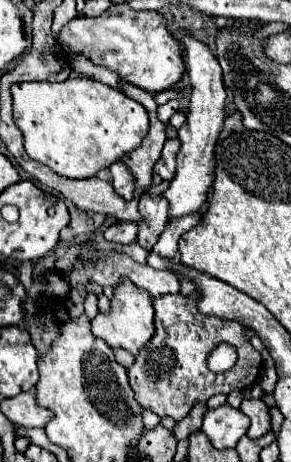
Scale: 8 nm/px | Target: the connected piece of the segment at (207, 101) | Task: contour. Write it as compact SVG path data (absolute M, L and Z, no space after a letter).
M184 33L184 61L188 67L188 75L192 81L192 97L190 97L190 113L184 127L178 129L180 139L180 153L176 157L176 175L170 183L170 187L162 193L170 203L170 219L194 215L202 209L202 205L208 201L208 191L214 185L214 147L218 141L218 135L224 125L224 101L226 91L222 85L222 69L214 57L214 53L194 39L192 35Z

